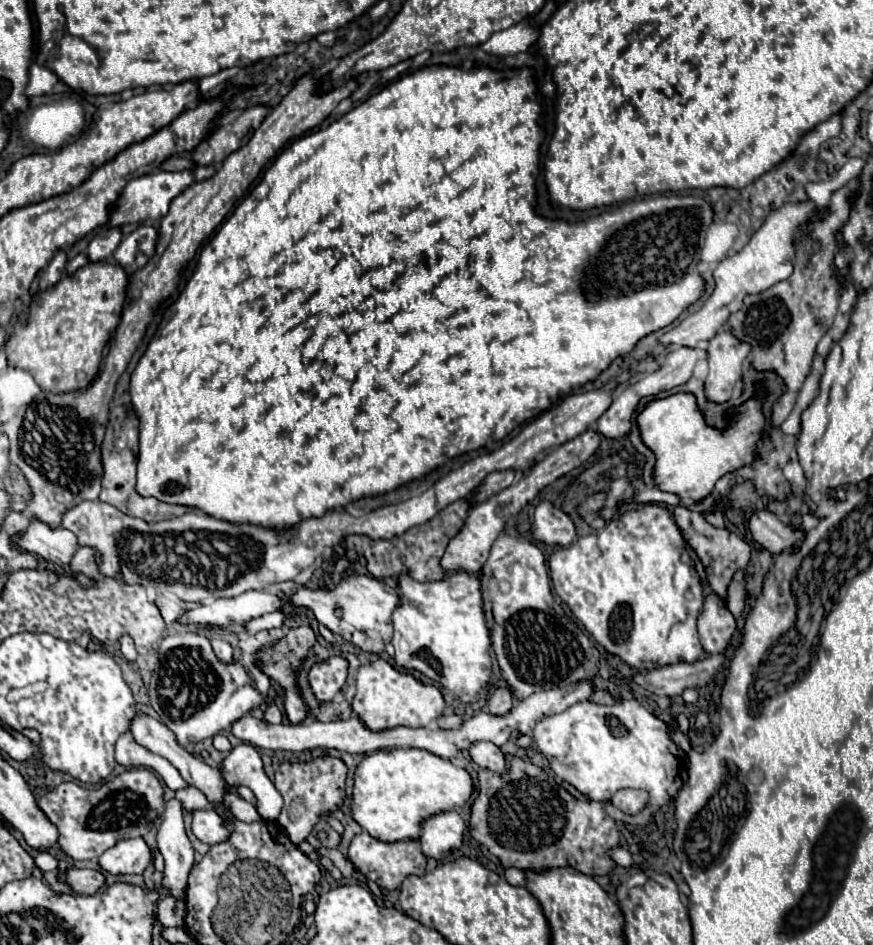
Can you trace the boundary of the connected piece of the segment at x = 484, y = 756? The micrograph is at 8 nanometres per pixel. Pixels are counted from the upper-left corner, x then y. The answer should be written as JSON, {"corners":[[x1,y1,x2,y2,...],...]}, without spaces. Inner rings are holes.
{"corners":[[477,742,469,750,469,754,471,754,471,760,481,768,487,768,487,770,493,770,493,772,499,772,499,774,509,770,505,754,493,742]]}

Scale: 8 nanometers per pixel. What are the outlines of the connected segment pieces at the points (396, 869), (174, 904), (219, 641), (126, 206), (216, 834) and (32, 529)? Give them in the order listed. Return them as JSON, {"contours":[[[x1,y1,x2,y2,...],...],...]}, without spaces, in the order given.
{"contours":[[[367,832,353,836,353,840,349,842,349,848,347,848,347,858,359,874,363,874,367,880,373,880,375,884,379,884,385,890,397,890,401,886,401,882,411,874,415,874,415,876,425,874,425,864,427,864,425,854,421,852,419,840,381,842,381,840,375,840,373,836,369,836]],[[165,896,157,906,157,922,161,926,183,926,185,900,177,902,173,896]],[[211,636,211,644,213,644,213,652,215,652,215,656,217,656,221,662,229,664,229,662,231,662,231,654,233,654,231,644,229,644,227,640,223,640,221,636]],[[189,170,183,172,151,172,139,178,133,178,125,184,123,192,119,194,117,202,113,204,109,212,107,226,123,226,123,224,133,224,133,222,145,222,145,220,159,220,167,214,171,200,181,194,187,186,193,184,193,174]],[[197,810,193,812,193,824,191,824,193,834,205,842,205,844,219,844,229,840,229,828,225,826,223,818,215,810]],[[33,520,27,528,27,532,21,536,15,536,15,542,27,550,27,552,35,552,37,556,55,562,61,568,69,568,69,560,77,550,77,538,73,532,59,528,59,530,51,530,47,524]]]}

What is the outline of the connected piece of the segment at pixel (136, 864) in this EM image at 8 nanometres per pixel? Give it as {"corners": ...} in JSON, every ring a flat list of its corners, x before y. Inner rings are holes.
{"corners":[[143,838,121,840,109,848,101,858,99,866,111,874,143,874,151,862,151,848]]}

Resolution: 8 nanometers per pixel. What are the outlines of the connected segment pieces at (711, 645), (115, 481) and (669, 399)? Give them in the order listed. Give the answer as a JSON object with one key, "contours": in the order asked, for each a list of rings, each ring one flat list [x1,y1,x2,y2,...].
{"contours":[[[709,594,705,598,705,606,699,616,697,628,699,628,699,640,703,650,707,654,717,654,729,646,737,630,737,624,733,614,723,604,723,600,719,600,715,594]],[[117,406,109,414,109,424,105,432,105,440,101,444,101,462,103,462,103,478,101,478,101,494,99,500,105,504,111,504,119,508,121,512,141,518,145,522,159,522,169,520,175,516,181,516,185,512,191,512,191,508,185,506,171,506,165,502,159,502,155,498,143,498,135,492,135,466,137,466,137,450,139,450,139,436,137,436,137,418,131,414,127,406]],[[761,390,741,406,729,408,729,422,723,430,713,428,705,422,705,416,697,406,697,398,691,392,677,392,647,402,637,414,637,426,643,444,655,454,655,486,663,492,673,492,679,498,701,502,713,492,719,478,743,466,749,466,757,456,757,442,765,434,763,394,765,392]]]}

